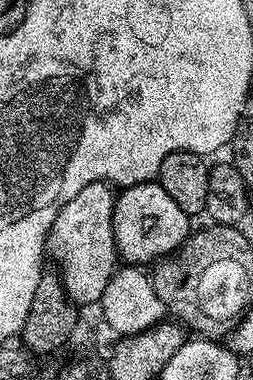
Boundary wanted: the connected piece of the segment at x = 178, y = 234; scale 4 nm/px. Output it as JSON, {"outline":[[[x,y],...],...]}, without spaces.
{"outline":[[[156,180],[124,186],[116,194],[113,202],[113,234],[118,258],[130,266],[145,267],[158,259],[176,254],[191,236],[189,221],[191,221],[190,214],[185,213],[183,207],[179,207],[179,203],[175,203],[175,199],[171,199],[171,195],[167,195],[167,191],[163,191],[163,187]]]}

